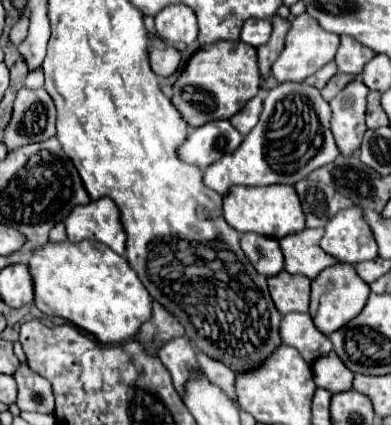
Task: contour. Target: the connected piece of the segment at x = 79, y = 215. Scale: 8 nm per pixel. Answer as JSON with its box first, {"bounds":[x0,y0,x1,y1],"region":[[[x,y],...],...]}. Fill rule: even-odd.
{"bounds":[65,197,127,255],"region":[[[109,197],[75,207],[65,219],[65,227],[71,243],[95,239],[113,249],[117,255],[125,255],[127,235],[121,223],[121,213]]]}

